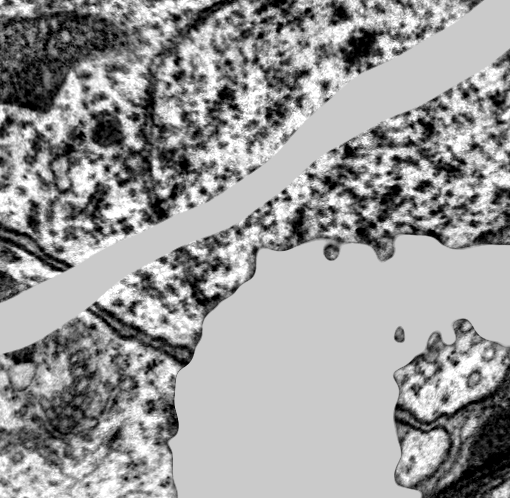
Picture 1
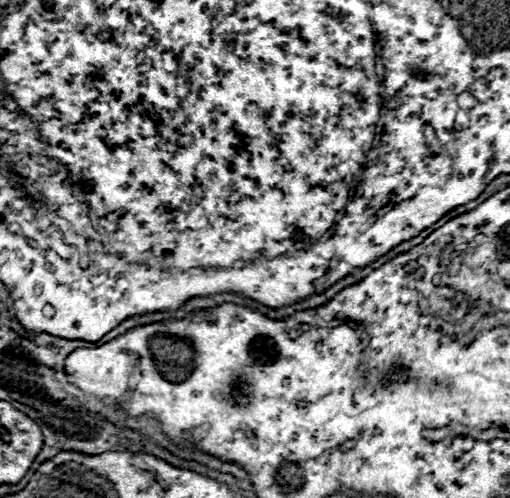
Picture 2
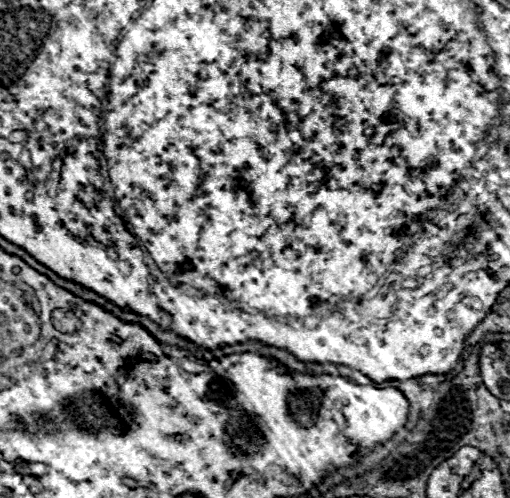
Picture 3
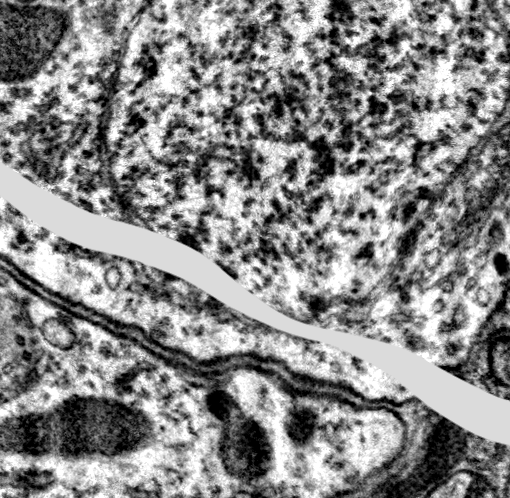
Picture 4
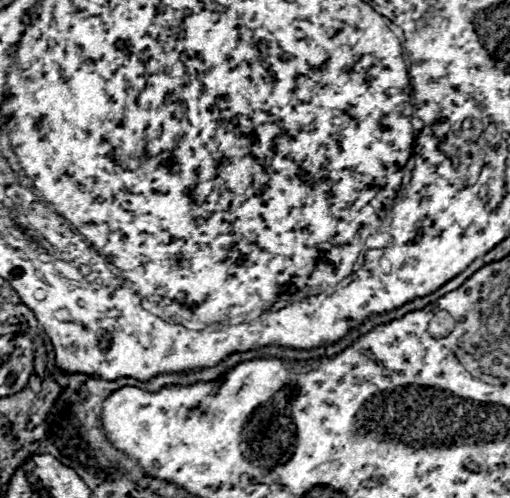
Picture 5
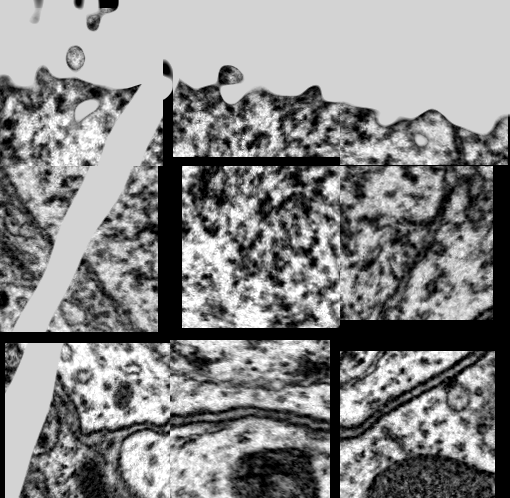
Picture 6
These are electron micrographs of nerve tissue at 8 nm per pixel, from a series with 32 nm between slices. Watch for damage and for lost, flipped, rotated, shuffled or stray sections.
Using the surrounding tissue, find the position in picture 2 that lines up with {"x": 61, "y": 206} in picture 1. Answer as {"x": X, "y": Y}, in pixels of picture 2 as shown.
{"x": 464, "y": 142}

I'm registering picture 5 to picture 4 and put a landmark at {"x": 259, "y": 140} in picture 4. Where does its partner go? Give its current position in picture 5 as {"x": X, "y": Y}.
{"x": 253, "y": 160}

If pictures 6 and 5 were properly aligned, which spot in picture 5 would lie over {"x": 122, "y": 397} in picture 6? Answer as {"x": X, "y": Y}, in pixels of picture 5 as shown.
{"x": 102, "y": 343}

